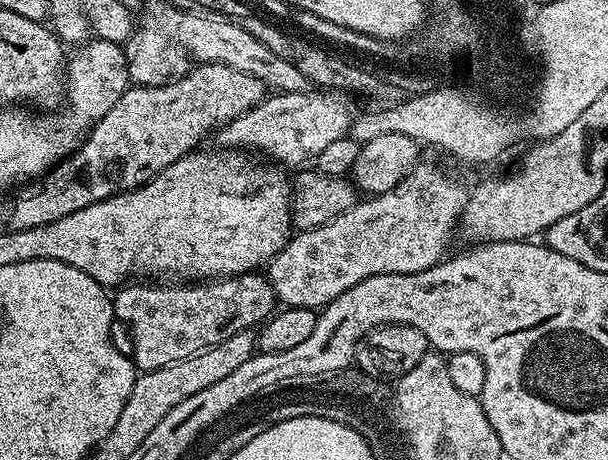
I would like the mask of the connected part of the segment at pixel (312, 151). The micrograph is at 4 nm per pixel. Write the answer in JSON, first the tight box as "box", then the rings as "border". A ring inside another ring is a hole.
{"box":[218,88,353,168],"border":[[[308,88],[293,94],[272,93],[249,112],[237,116],[237,120],[219,127],[218,145],[224,150],[256,150],[283,168],[306,167],[321,152],[321,148],[325,148],[325,144],[333,144],[333,140],[344,137],[350,127],[353,110],[342,106],[334,97],[338,98],[334,93],[319,88]]]}

